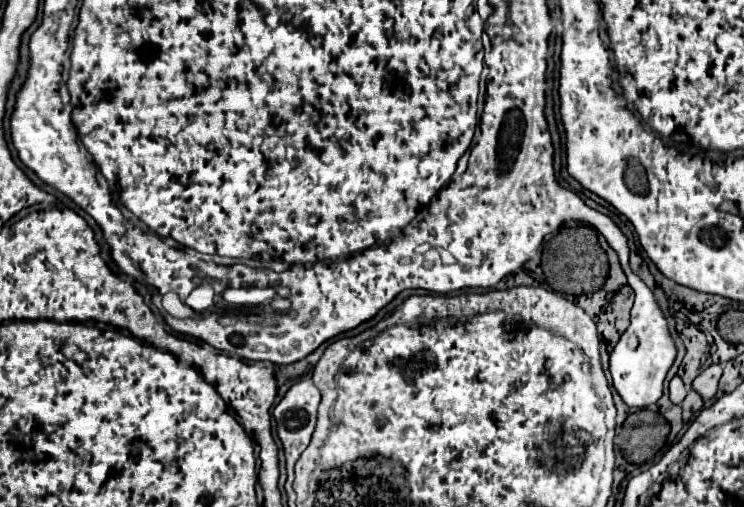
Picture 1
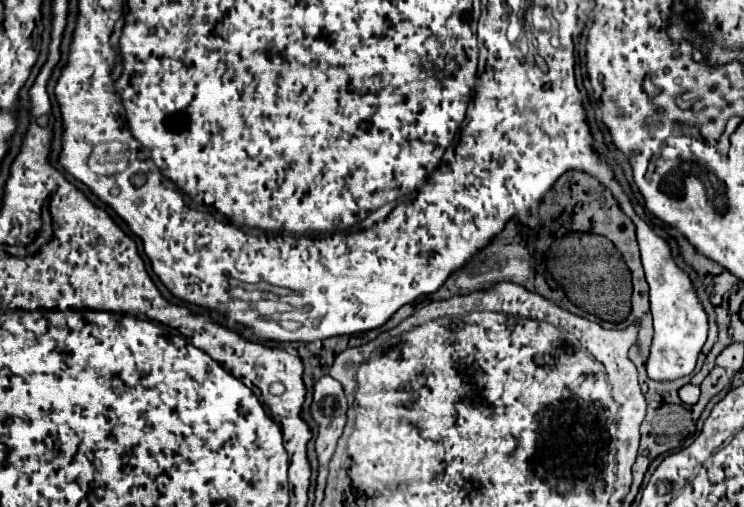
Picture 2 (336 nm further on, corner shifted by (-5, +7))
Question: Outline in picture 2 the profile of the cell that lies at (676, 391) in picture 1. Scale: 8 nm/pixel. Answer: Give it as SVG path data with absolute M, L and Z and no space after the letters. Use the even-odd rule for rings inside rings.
M683 385L681 389L679 389L679 397L681 397L681 401L685 403L685 405L695 405L697 403L697 399L699 399L699 387L695 387L695 385Z

